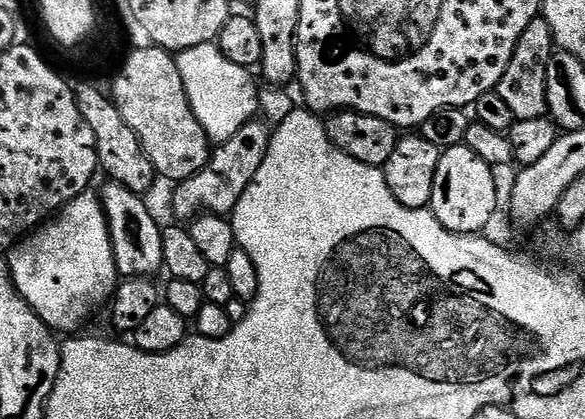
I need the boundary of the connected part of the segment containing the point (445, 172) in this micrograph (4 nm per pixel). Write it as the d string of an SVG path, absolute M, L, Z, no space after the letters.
M466 144L454 146L448 150L442 151L437 164L437 174L433 176L433 194L431 196L431 205L429 207L433 216L446 230L452 230L454 234L474 234L482 235L483 230L495 218L495 209L499 206L499 190L495 187L496 171L477 152L470 150Z

